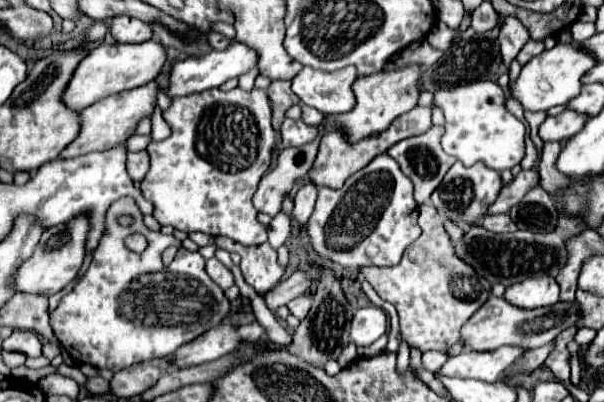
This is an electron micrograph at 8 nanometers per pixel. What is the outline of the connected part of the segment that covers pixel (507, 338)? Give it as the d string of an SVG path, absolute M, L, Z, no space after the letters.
M489 295L489 299L471 315L471 319L461 329L461 343L469 351L495 351L503 345L513 345L521 349L541 347L553 341L561 331L573 327L577 321L577 301L573 303L555 303L553 307L541 307L537 311L521 311L513 307L503 297Z

